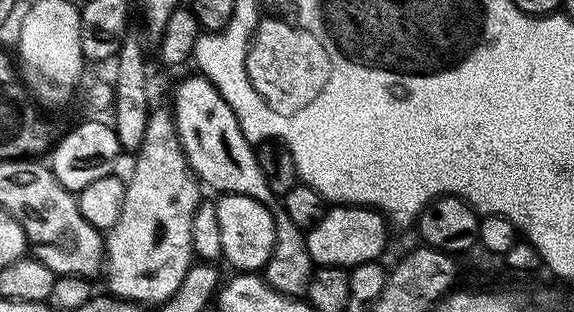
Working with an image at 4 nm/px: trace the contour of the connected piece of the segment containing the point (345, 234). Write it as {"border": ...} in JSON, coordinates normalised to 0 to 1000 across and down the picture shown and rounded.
{"border":[[[631,654],[578,660],[566,676],[561,712],[554,712],[554,724],[535,734],[533,788],[540,801],[545,849],[589,853],[611,865],[631,840],[662,833],[667,824],[669,792],[676,782],[676,731],[679,734],[678,708],[664,692],[653,667],[638,667]]]}

